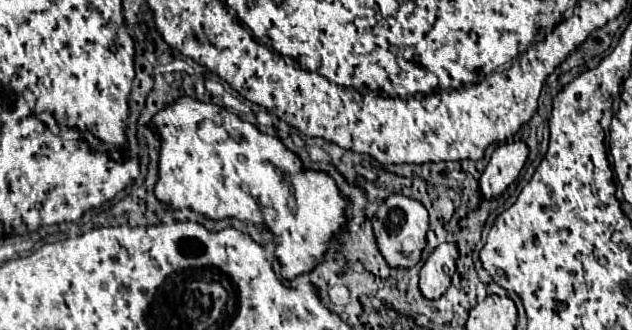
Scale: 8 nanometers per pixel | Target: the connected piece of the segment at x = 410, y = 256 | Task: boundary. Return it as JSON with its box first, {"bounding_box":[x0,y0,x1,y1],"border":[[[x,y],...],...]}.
{"bounding_box":[372,194,430,268],"border":[[[392,194],[380,204],[376,218],[372,220],[372,226],[374,226],[378,248],[390,266],[412,268],[418,264],[420,254],[426,246],[426,232],[430,228],[428,210],[424,208],[422,202],[402,194]]]}

